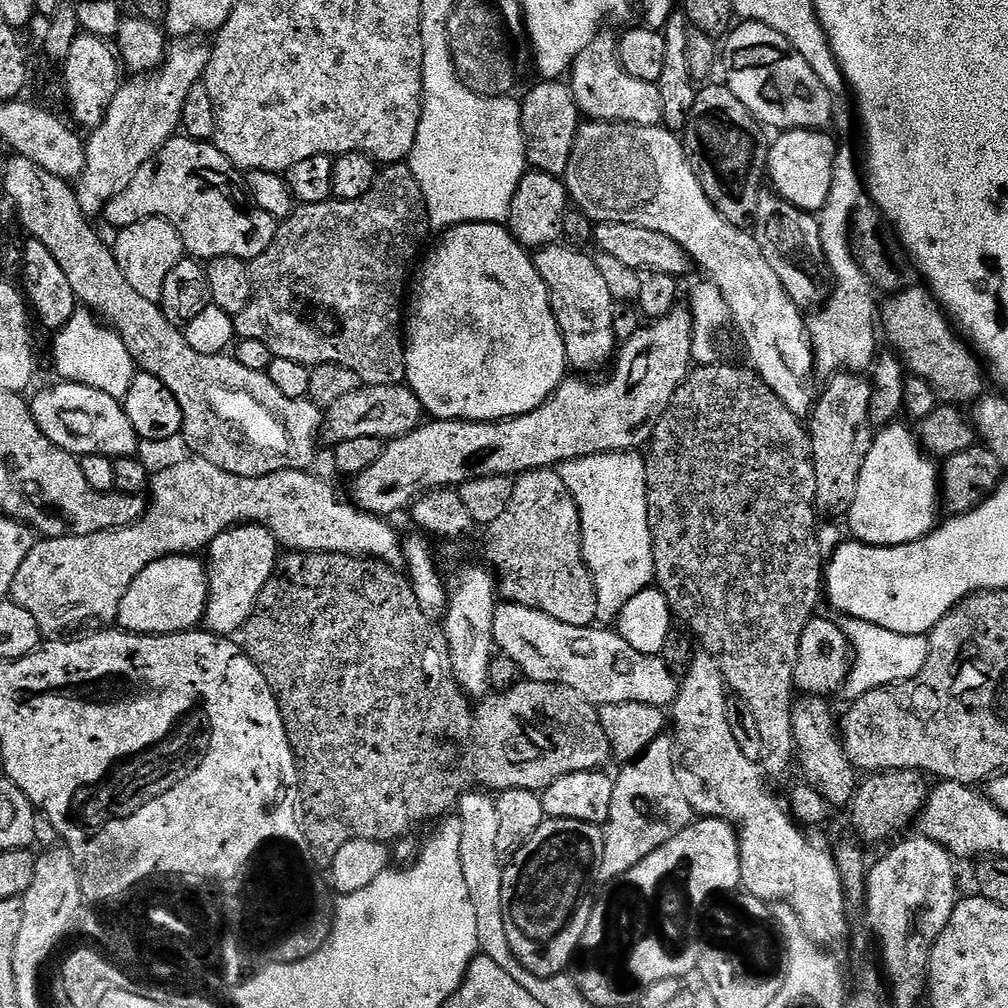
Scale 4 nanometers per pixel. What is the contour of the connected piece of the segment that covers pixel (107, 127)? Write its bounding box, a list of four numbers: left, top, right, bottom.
[75,38,209,218]

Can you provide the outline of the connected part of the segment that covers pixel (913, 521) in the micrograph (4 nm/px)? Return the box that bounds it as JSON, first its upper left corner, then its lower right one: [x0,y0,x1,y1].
[846,422,941,548]

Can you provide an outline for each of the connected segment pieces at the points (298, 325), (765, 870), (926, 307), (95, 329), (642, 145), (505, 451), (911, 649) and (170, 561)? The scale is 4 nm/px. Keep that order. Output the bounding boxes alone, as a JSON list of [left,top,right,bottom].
[[234,162,430,385],[670,650,850,946],[878,286,986,406],[52,310,138,398],[562,120,814,418],[350,306,694,518],[842,618,927,702],[118,555,208,636]]

